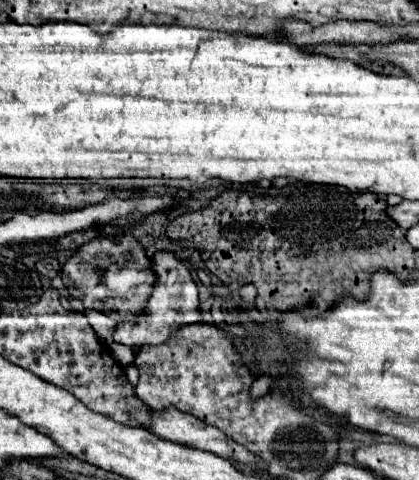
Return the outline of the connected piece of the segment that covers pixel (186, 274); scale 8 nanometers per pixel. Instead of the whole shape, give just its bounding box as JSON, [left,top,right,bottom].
[113,251,199,347]

